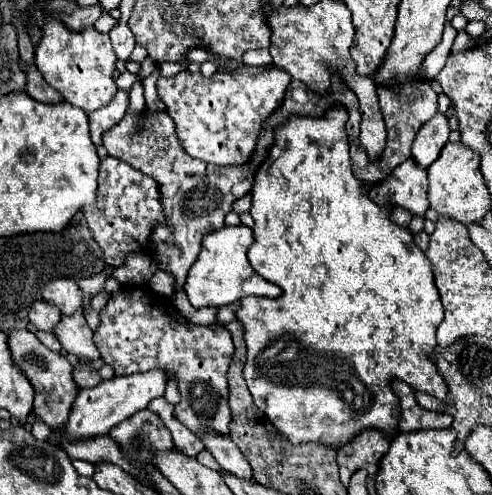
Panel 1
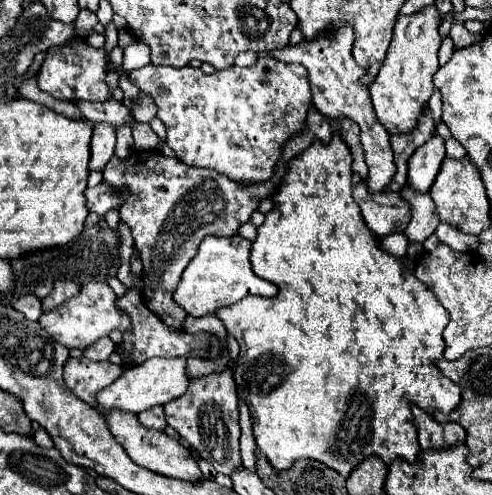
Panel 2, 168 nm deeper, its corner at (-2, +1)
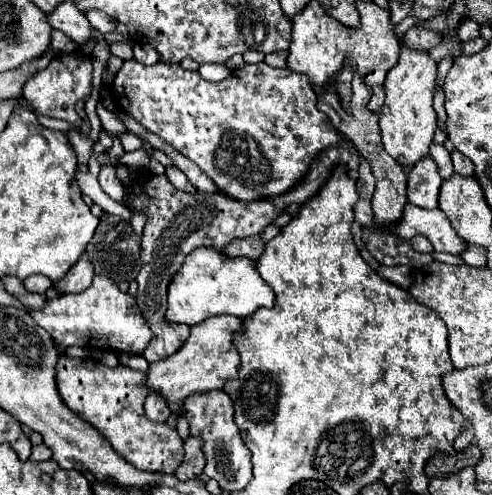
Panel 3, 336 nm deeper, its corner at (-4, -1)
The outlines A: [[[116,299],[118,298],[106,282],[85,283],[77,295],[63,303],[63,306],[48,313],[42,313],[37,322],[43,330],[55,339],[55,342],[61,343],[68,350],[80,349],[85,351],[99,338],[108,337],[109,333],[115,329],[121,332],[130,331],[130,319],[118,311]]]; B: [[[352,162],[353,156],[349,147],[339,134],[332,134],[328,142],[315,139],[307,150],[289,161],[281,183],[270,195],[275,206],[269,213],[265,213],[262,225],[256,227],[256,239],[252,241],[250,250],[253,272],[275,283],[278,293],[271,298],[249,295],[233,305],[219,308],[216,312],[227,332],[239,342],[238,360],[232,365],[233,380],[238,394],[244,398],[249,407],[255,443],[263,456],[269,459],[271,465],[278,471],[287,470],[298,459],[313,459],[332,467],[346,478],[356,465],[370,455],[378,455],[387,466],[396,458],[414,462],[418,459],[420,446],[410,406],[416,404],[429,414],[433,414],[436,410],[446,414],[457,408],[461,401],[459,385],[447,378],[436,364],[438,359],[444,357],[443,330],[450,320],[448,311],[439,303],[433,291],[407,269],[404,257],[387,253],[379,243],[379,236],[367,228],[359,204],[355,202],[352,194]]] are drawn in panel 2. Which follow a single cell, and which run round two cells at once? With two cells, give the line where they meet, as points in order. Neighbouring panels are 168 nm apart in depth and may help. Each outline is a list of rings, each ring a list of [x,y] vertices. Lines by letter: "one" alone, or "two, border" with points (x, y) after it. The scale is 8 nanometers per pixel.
A: one
B: one

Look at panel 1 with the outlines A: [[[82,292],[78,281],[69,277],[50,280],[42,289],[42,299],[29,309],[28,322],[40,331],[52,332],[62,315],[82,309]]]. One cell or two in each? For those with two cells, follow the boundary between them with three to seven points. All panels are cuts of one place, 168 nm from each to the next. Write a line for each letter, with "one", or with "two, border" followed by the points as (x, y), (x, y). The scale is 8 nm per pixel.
A: two, border (42, 299), (54, 303), (62, 314)

